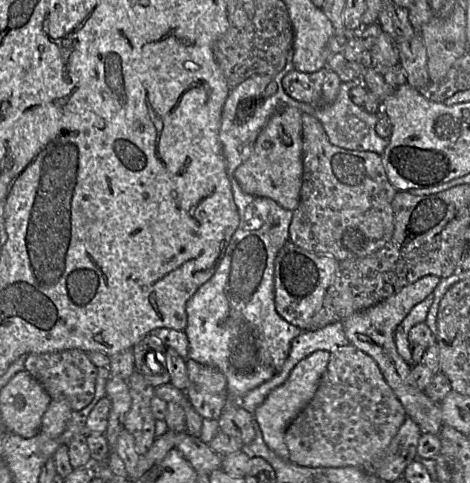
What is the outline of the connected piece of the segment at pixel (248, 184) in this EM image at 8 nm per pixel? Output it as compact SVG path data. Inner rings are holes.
M288 107L272 116L259 133L250 155L234 173L245 193L270 198L291 211L299 205L302 188L302 114L297 108Z

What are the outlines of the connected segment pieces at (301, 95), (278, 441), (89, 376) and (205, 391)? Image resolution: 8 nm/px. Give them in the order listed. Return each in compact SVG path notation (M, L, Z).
M323 68L312 73L293 69L281 78L280 83L292 99L315 109L324 109L335 101L342 81L335 71Z
M317 350L301 360L290 370L285 382L273 389L266 399L252 412L255 423L262 432L265 444L283 459L288 459L289 454L285 443L285 432L290 423L314 397L321 377L327 368L330 354L329 351Z
M68 349L44 354L29 354L24 362L24 370L40 383L52 399L67 402L73 411L84 409L94 398L97 367L84 351Z
M186 359L190 384L184 390L194 409L204 418L218 420L229 400L227 380L216 368Z

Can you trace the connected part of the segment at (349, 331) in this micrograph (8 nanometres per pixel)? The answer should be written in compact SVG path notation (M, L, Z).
M431 275L424 276L385 300L367 309L357 311L342 320L349 343L375 360L385 381L401 402L408 417L418 425L422 433L436 436L442 427L440 407L432 402L413 382L410 375L410 365L397 351L395 331L417 304L433 296L440 279Z

